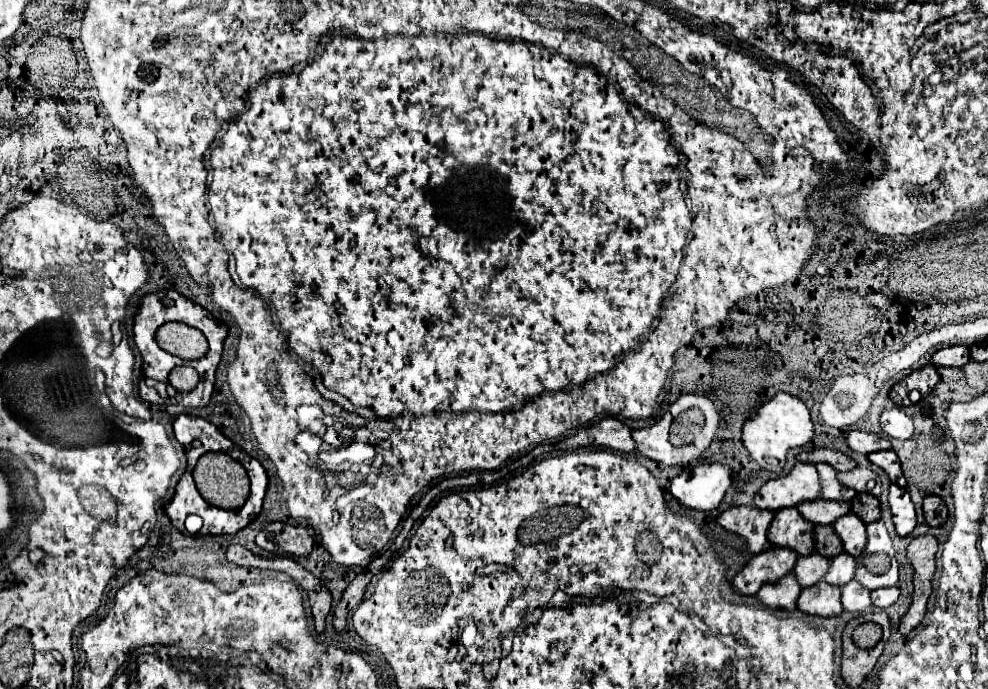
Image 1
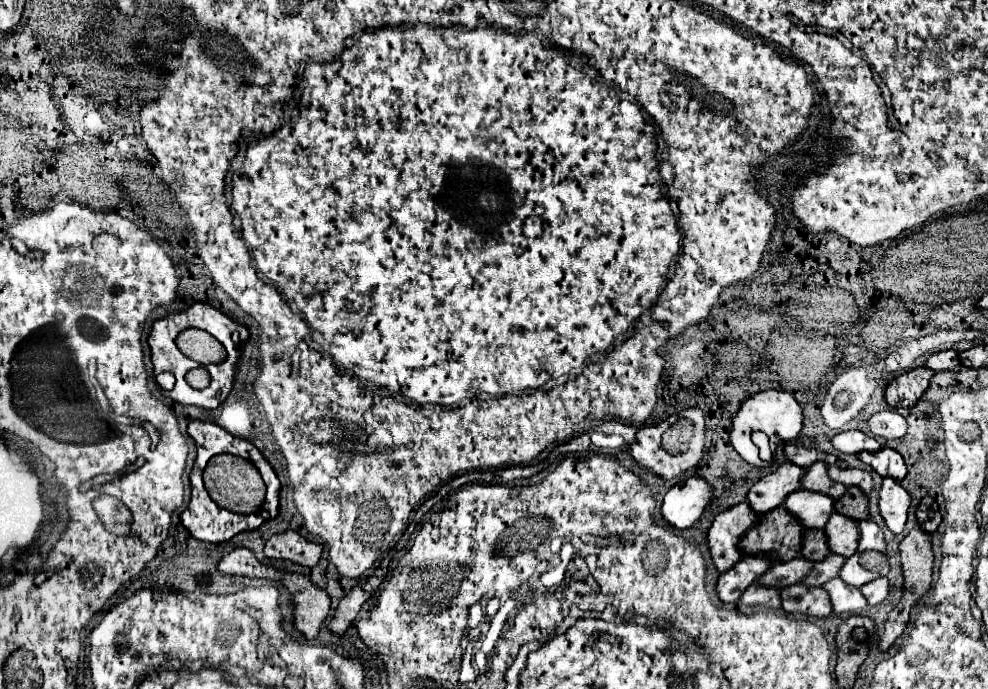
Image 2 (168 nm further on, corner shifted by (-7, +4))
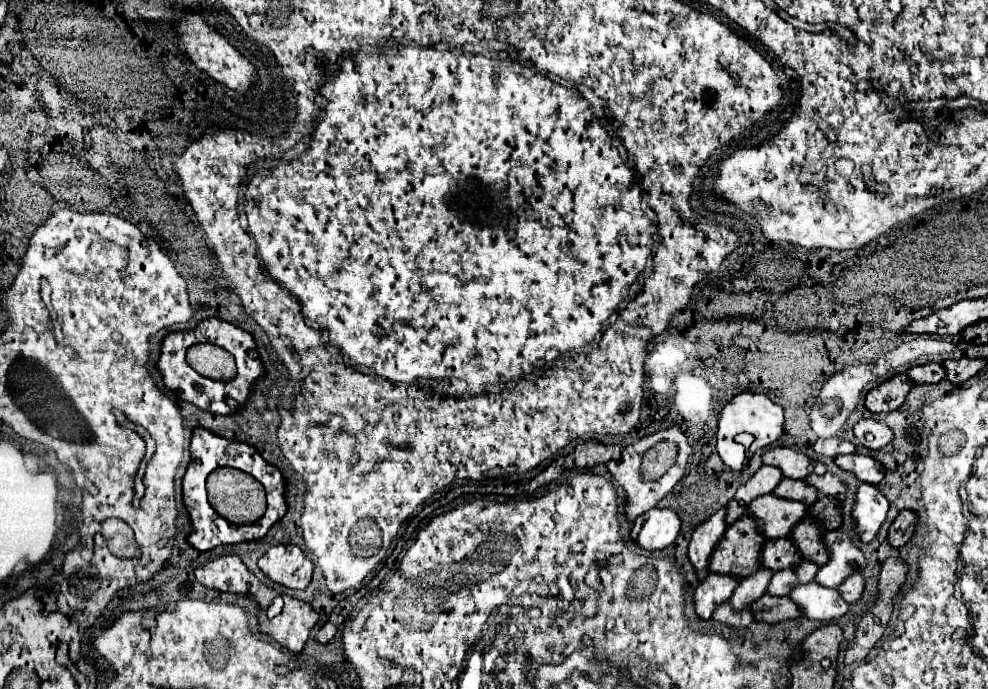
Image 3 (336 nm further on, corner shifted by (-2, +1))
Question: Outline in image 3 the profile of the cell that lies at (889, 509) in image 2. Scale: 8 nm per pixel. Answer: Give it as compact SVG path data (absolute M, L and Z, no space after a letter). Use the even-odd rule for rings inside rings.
M862 483L856 491L852 509L854 533L862 543L870 543L876 537L880 525L886 519L886 513L888 513L886 497L878 491L876 485Z

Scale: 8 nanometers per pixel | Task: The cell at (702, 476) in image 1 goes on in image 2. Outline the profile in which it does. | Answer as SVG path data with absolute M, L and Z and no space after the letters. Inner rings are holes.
M685 476L663 498L663 518L683 530L689 528L713 502L713 486L703 476Z

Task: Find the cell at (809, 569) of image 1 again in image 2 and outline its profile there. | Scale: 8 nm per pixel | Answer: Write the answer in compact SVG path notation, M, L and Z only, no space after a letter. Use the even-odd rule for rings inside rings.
M795 558L789 562L779 562L775 566L771 566L771 570L767 574L761 576L759 584L767 584L767 586L777 586L777 588L785 588L791 584L797 584L803 580L803 576L807 576L811 572L811 564L809 560L803 558Z

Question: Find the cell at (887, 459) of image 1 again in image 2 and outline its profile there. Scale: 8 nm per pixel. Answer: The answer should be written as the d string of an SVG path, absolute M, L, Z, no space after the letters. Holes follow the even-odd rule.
M881 448L879 452L859 452L857 454L865 464L869 464L881 476L891 476L895 480L903 480L907 474L907 466L903 456L897 450Z

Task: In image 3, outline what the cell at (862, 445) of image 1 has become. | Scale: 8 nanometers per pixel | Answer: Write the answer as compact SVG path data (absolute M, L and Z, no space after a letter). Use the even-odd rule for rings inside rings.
M818 439L818 441L814 443L814 451L816 451L816 453L820 453L820 455L834 457L834 455L854 453L854 451L856 451L856 447L854 447L854 443L844 441L844 439Z

